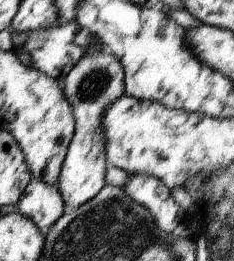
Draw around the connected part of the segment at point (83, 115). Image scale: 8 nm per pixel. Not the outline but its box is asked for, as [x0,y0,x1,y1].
[55,50,124,209]

